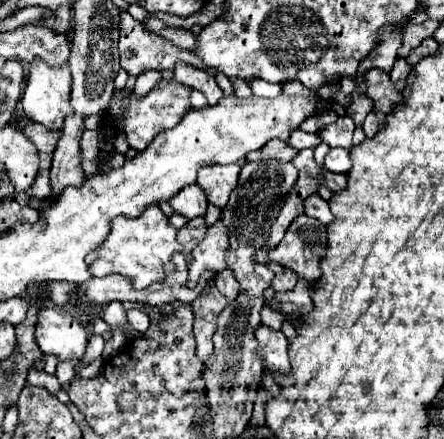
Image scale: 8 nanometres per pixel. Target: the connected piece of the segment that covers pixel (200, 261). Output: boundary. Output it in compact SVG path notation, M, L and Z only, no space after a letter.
M219 218L213 226L209 226L205 240L201 240L199 246L195 246L195 250L191 252L191 256L193 256L193 260L189 264L189 284L191 284L191 288L197 284L199 276L205 270L221 272L221 270L227 268L227 264L225 264L225 252L227 250L229 250L227 226Z

